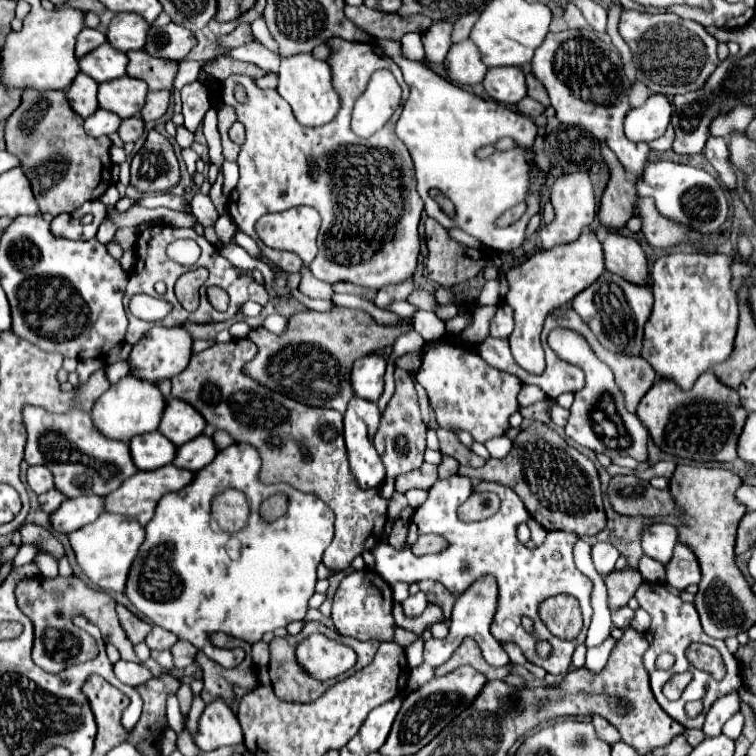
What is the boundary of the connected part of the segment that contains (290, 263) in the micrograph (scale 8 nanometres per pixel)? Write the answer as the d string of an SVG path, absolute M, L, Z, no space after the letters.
M265 247L265 251L261 251L265 257L269 257L271 261L275 261L281 269L285 269L287 273L299 273L301 271L301 267L303 267L303 263L301 263L301 259L297 257L297 255L293 255L293 253L281 253L281 251L273 251L273 249L267 249Z

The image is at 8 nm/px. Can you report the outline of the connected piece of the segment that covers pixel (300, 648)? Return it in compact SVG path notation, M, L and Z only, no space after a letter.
M309 635L295 649L297 663L317 681L325 681L349 671L357 660L354 650L325 635Z

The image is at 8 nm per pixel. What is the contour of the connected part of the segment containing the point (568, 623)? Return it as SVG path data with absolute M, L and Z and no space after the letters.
M557 595L541 605L541 621L547 629L561 639L575 639L581 631L581 609L577 599Z

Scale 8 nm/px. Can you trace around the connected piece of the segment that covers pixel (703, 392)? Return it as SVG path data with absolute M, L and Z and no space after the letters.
M711 371L703 373L689 391L679 389L671 379L657 379L655 385L645 393L637 407L637 417L649 429L655 445L671 455L695 459L695 461L735 461L737 457L737 439L747 419L747 411L739 403L739 393L723 385Z

